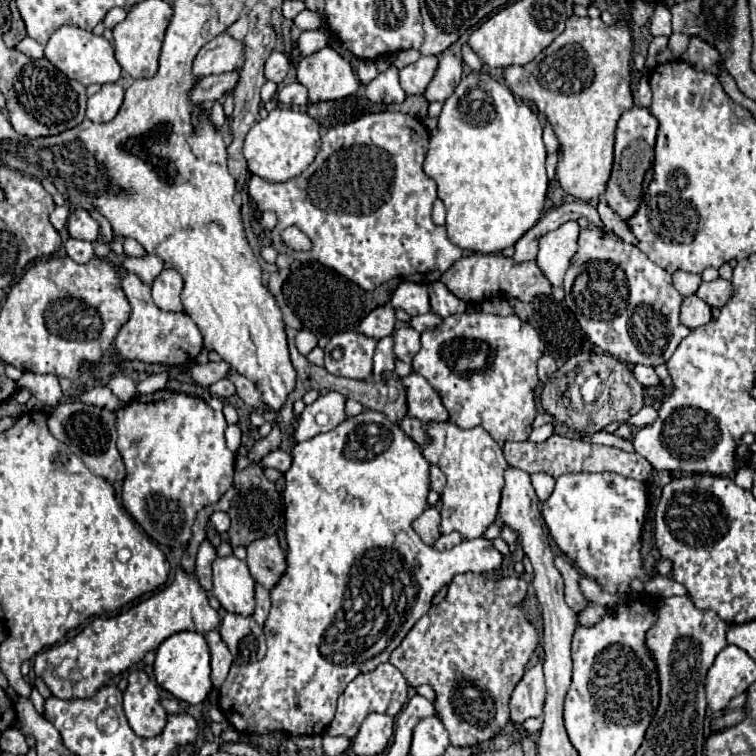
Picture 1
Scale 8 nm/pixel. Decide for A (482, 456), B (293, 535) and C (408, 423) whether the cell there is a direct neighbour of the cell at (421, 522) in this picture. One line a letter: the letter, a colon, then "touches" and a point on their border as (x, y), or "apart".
A: touches (440, 521)
B: touches (415, 530)
C: apart

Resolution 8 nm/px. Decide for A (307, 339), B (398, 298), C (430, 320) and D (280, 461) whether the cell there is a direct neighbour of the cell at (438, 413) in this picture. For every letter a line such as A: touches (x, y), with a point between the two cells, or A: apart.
A: apart
B: apart
C: apart
D: apart

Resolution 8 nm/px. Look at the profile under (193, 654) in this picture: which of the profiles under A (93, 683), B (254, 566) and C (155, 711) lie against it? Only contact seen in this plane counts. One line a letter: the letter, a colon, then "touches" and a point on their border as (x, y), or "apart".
A: touches (175, 633)
B: apart
C: touches (155, 682)

